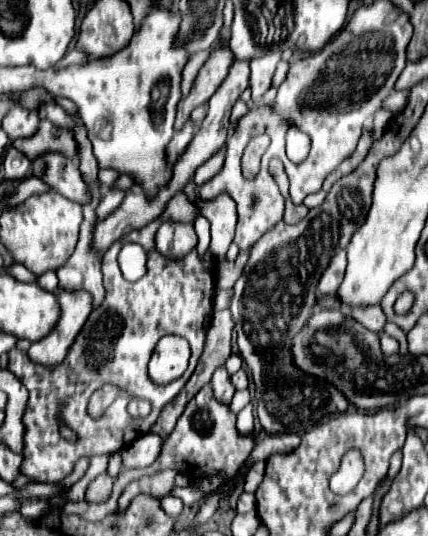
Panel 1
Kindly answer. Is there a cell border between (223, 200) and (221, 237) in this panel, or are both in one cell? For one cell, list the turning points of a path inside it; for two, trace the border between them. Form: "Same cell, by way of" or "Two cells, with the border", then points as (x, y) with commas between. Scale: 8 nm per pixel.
Same cell, by way of (225, 231)

